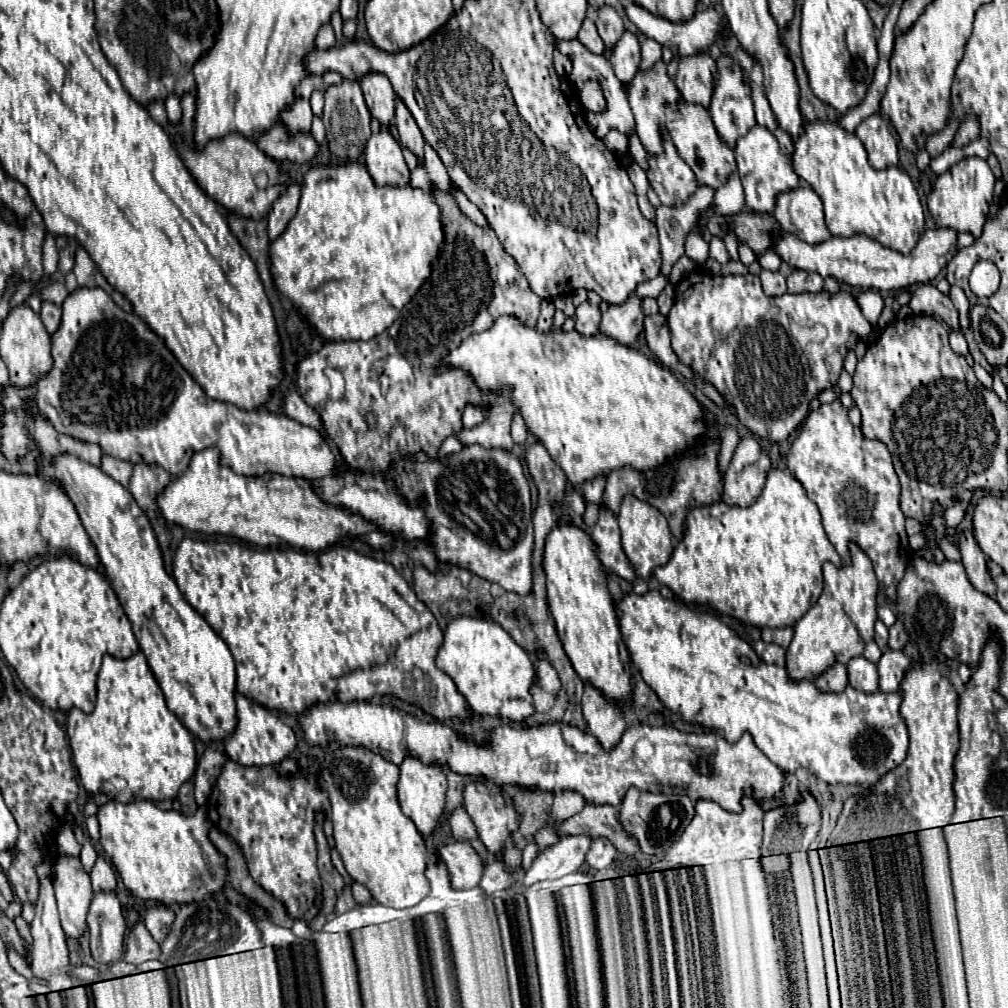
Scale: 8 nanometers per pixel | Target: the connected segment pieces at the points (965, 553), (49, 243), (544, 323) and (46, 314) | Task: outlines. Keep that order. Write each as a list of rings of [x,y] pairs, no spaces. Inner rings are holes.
[[[964,532],[960,536],[960,546],[958,548],[960,548],[960,554],[962,554],[962,564],[966,568],[970,584],[976,590],[984,592],[986,596],[996,598],[996,586],[992,582],[992,576],[986,570],[986,558],[984,558],[982,550],[978,548],[972,532]]]
[[[46,234],[44,240],[44,278],[48,278],[48,274],[54,274],[58,268],[58,248],[54,242],[52,234]]]
[[[543,299],[541,302],[541,311],[538,318],[538,324],[536,324],[536,328],[552,328],[554,312],[556,312],[556,308],[554,308],[553,301]]]
[[[42,302],[42,310],[40,310],[40,318],[48,330],[48,334],[54,334],[62,322],[62,308],[56,306],[54,302]]]

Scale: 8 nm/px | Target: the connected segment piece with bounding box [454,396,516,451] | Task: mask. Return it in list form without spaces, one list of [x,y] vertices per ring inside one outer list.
[[[498,398],[496,406],[490,410],[486,422],[476,428],[462,428],[454,436],[460,440],[462,446],[480,444],[484,448],[500,448],[511,451],[514,445],[510,434],[510,427],[516,406],[508,398]]]

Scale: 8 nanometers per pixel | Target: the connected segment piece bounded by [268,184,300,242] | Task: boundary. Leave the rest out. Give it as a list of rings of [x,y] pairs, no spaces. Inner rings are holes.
[[[290,184],[288,192],[274,202],[272,210],[268,212],[268,238],[270,238],[270,242],[280,238],[280,234],[286,230],[288,222],[294,218],[296,208],[298,208],[298,198],[300,198],[300,184]]]

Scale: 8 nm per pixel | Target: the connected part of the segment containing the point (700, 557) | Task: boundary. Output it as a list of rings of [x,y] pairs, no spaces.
[[[772,468],[752,506],[738,508],[718,500],[710,506],[690,510],[680,544],[674,548],[670,562],[654,570],[654,578],[658,584],[668,586],[686,604],[702,604],[758,628],[778,628],[794,626],[798,618],[818,602],[822,592],[822,562],[826,560],[836,566],[842,564],[834,546],[830,546],[830,540],[826,538],[818,508],[790,472]]]

